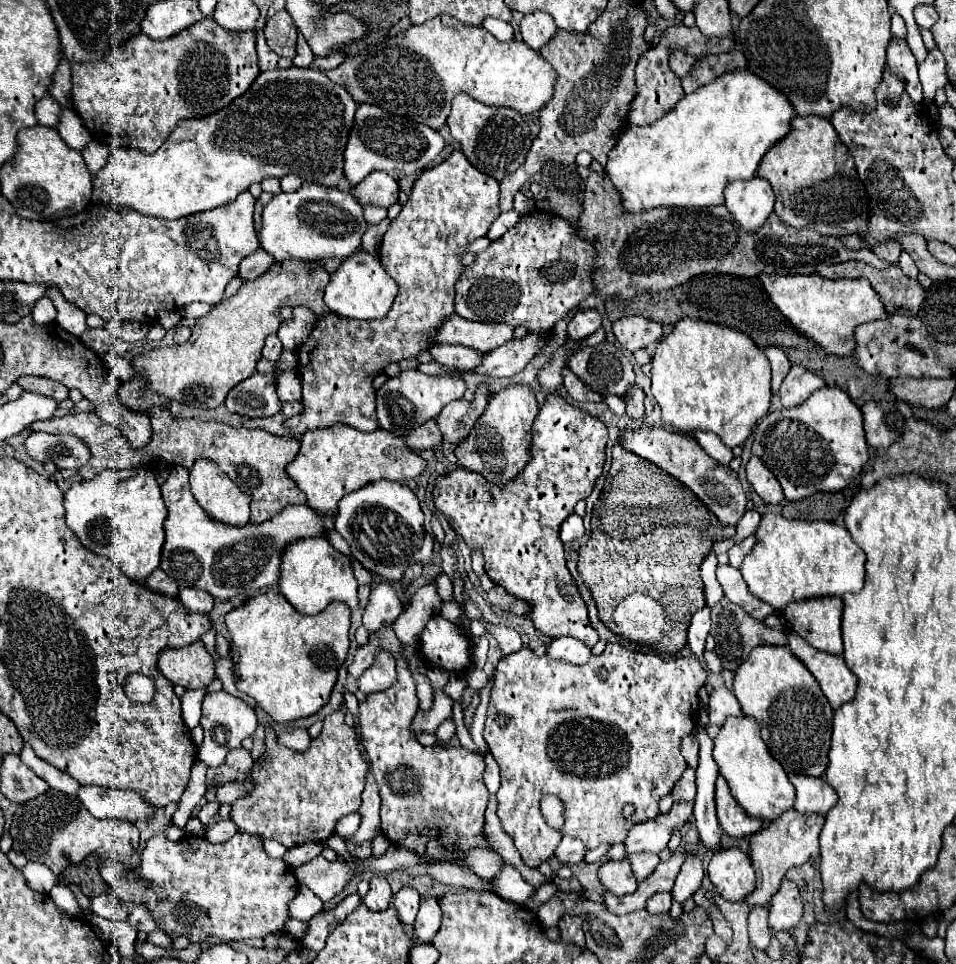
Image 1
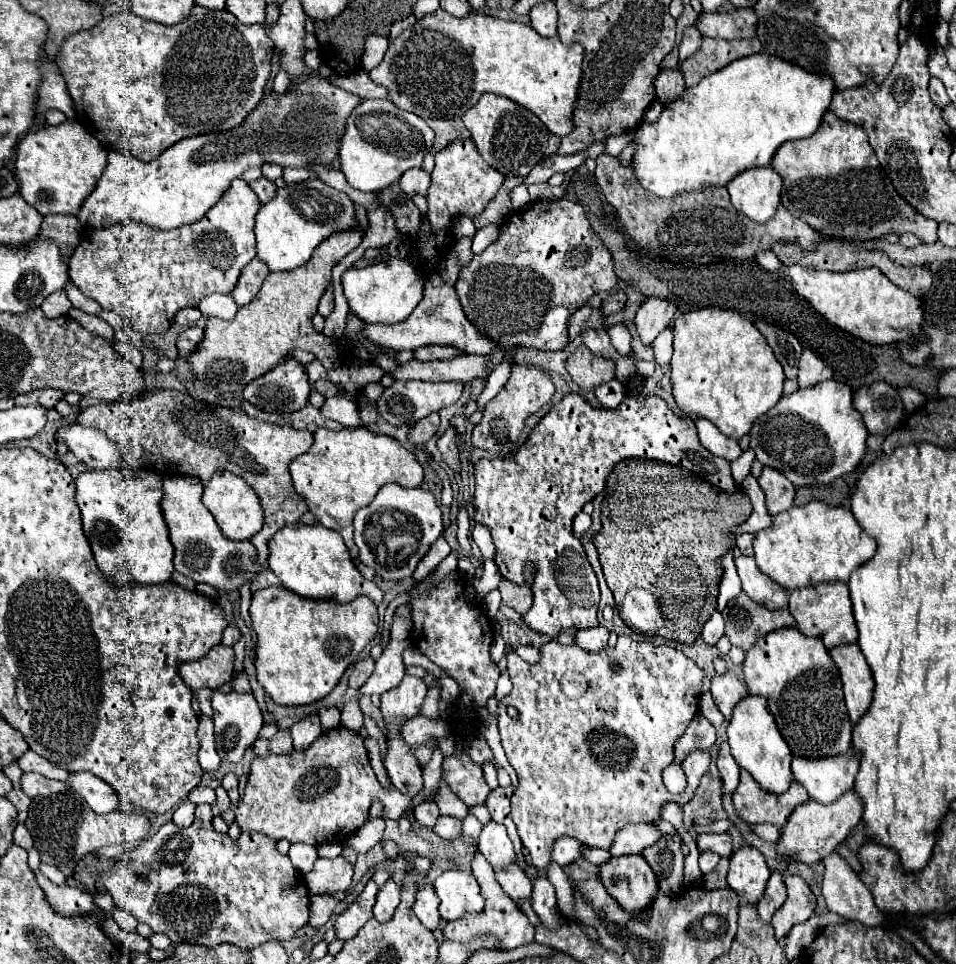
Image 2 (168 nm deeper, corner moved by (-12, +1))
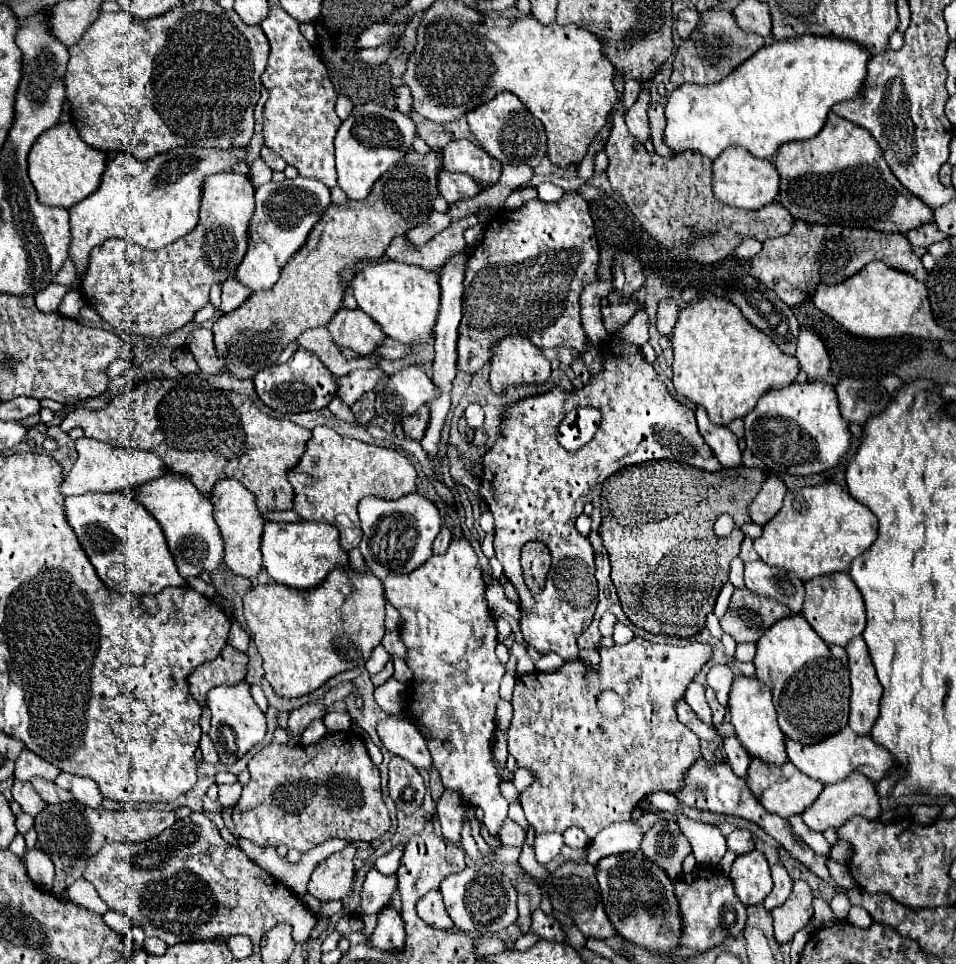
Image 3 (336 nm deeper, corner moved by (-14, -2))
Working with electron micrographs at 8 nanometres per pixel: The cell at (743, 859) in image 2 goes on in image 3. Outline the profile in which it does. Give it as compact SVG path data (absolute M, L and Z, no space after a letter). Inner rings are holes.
M754 849L746 855L738 855L730 871L730 881L744 905L760 905L772 889L770 867L762 851Z

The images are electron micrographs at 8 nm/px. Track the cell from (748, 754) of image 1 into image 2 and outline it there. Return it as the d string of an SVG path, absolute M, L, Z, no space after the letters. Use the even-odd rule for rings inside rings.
M746 694L734 708L734 714L728 722L728 744L732 748L732 756L738 762L740 768L748 770L756 782L774 794L780 794L784 790L790 788L792 784L792 770L790 770L790 760L792 760L792 752L788 750L788 744L784 742L784 738L780 736L774 716L768 710L768 702L766 698L760 696L752 696Z

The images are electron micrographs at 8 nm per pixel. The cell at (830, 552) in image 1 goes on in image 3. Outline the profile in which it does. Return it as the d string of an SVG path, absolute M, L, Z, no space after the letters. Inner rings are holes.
M824 483L788 493L782 511L764 525L762 537L754 539L754 549L764 563L786 569L802 581L810 581L814 577L850 571L850 563L862 555L876 537L876 515L854 501L840 485ZM802 499L806 499L806 503L798 509L796 505Z

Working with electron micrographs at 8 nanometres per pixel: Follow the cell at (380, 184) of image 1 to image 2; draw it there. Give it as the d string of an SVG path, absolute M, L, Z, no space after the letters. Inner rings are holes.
M414 168L414 170L408 170L402 174L402 178L398 180L402 190L406 194L420 194L420 196L426 196L428 194L428 186L430 186L430 174L424 172L422 168Z

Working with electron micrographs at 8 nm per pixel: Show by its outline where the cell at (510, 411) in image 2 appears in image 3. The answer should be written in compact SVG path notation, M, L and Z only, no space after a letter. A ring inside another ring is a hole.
M506 337L494 345L490 385L502 397L508 389L522 385L542 385L550 379L550 361L524 337Z

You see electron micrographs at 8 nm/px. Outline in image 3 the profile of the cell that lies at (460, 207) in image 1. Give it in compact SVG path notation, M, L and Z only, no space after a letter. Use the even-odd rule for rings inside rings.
M468 139L450 141L442 149L442 167L450 173L470 175L482 189L496 185L502 173L498 159L490 157L482 147L474 145Z

